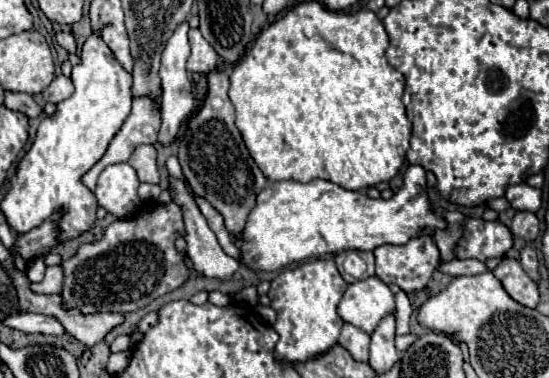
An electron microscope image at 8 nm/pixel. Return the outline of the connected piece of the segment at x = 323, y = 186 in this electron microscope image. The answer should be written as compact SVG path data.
M410 165L404 173L404 185L398 193L390 199L370 199L364 193L342 189L340 185L324 179L314 179L310 183L298 181L278 181L268 183L256 197L256 205L246 219L246 227L240 237L232 235L234 245L240 249L242 257L240 263L254 271L276 271L286 265L320 257L326 253L340 253L340 251L372 251L380 245L404 245L412 237L422 233L432 235L436 229L444 229L444 219L432 213L432 205L426 195L426 173L420 165Z

